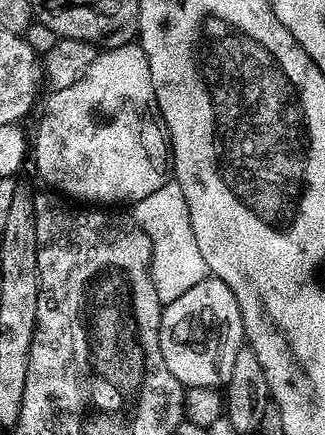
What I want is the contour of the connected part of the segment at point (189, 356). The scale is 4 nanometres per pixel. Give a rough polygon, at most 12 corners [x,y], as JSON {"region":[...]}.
{"region":[[210,275],[162,310],[183,387],[221,390],[244,348],[236,295]]}

